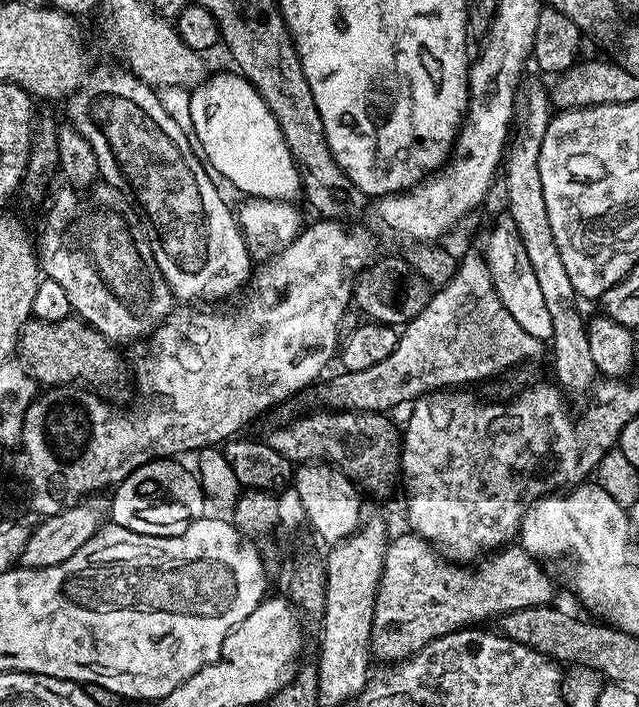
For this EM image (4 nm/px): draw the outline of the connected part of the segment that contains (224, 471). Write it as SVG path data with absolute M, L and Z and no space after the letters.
M216 446L201 448L198 459L196 472L200 475L200 484L180 462L172 458L149 460L141 468L134 468L121 484L115 485L111 493L111 523L147 536L177 536L205 515L204 496L210 503L231 510L242 489L223 451Z

